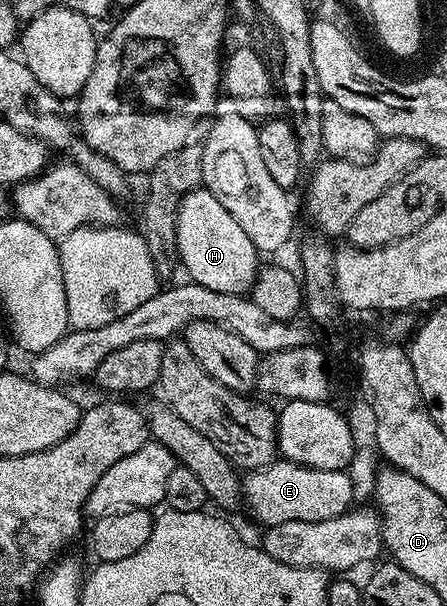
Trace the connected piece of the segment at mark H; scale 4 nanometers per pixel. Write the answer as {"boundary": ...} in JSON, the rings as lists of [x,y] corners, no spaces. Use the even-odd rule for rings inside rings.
{"boundary":[[[199,187],[182,197],[178,205],[176,221],[176,243],[178,244],[177,260],[182,260],[186,273],[193,284],[200,287],[208,287],[208,291],[220,291],[221,293],[249,294],[254,286],[257,271],[260,267],[260,252],[252,243],[252,239],[236,219],[228,213],[220,200],[205,187]]]}

